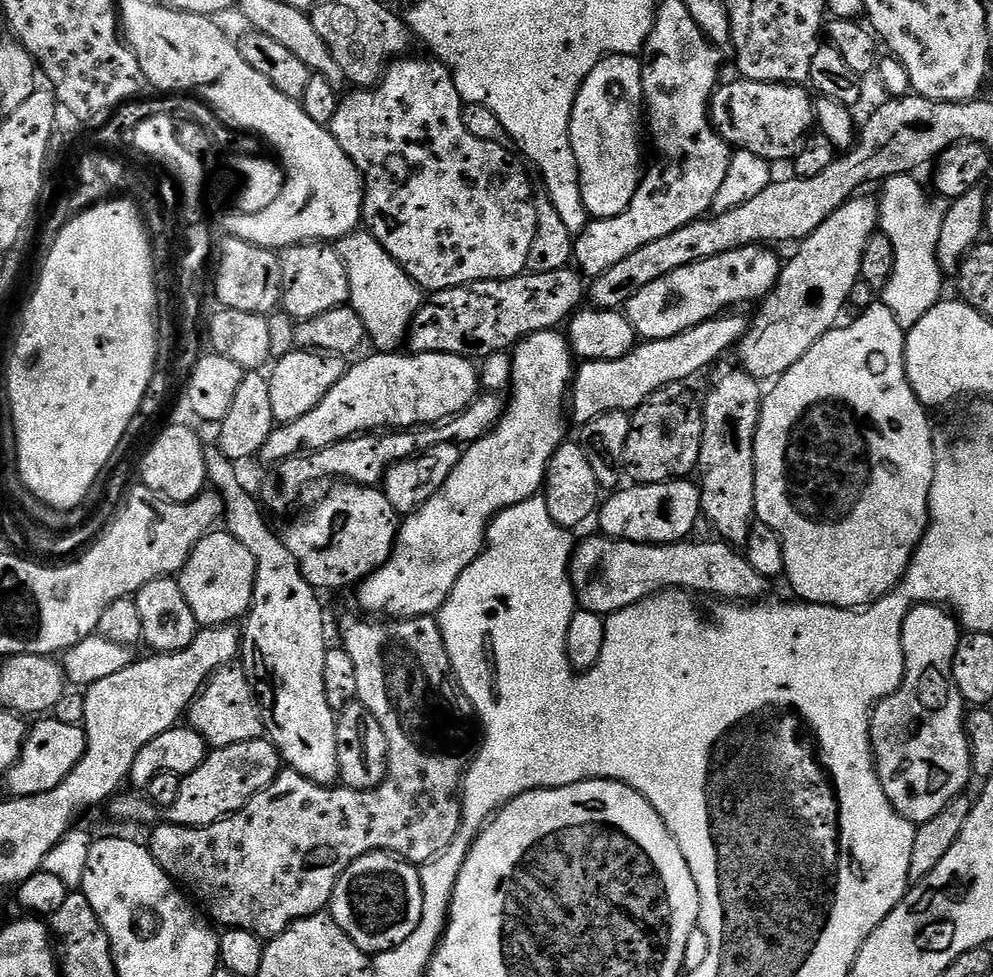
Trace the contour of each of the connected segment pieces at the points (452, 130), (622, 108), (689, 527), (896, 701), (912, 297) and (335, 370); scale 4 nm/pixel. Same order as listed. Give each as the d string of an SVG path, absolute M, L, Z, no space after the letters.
M412 55L393 60L375 88L352 90L349 96L345 95L338 106L338 114L334 114L330 125L330 131L338 146L342 146L342 150L352 159L364 178L363 227L371 232L372 237L382 246L382 250L386 250L386 254L390 254L390 258L394 258L394 262L398 262L398 266L406 270L409 278L428 294L450 290L463 284L473 284L479 280L509 280L524 275L530 258L530 245L534 242L536 233L536 207L532 201L534 187L532 188L531 182L528 181L529 169L519 159L516 161L507 152L509 149L505 145L474 138L474 134L466 130L464 104L446 65L427 55Z
M604 56L598 62L598 66L594 66L594 70L590 70L590 74L586 74L586 82L582 82L582 86L578 90L576 101L574 102L574 110L570 118L570 142L574 150L574 158L578 162L582 202L586 206L589 217L597 220L614 218L618 214L622 214L626 210L626 206L630 206L630 202L634 198L634 194L638 190L642 179L642 167L640 168L640 128L642 132L642 121L645 119L645 116L646 109L644 106L644 91L642 90L641 61L636 56Z
M685 478L683 480L669 480L667 484L637 484L633 483L632 488L627 488L627 486L621 487L619 490L613 491L612 496L603 501L598 509L598 521L600 520L599 531L606 536L613 536L616 540L629 540L630 542L638 542L639 544L678 544L689 539L688 536L696 528L696 523L701 523L702 513L700 510L700 489L691 479Z
M915 604L906 614L906 622L902 626L902 650L904 651L904 680L900 683L900 689L892 692L884 700L880 701L872 710L872 751L876 762L876 773L882 782L882 790L886 790L886 798L911 824L917 826L930 822L940 811L947 806L956 796L965 791L968 780L973 779L972 763L970 762L970 750L968 749L968 732L964 728L966 719L966 705L958 686L952 680L952 661L947 655L940 656L936 660L936 640L944 636L944 619L950 616L947 607L938 604Z
M911 175L892 176L890 179L883 181L884 200L888 204L896 204L896 220L888 224L892 232L892 273L888 276L888 285L884 288L882 302L892 311L894 318L900 323L900 327L907 330L915 326L920 318L928 310L942 300L940 291L944 288L945 273L941 272L940 264L936 261L935 247L930 246L930 232L928 236L928 196L924 193L924 188L918 181L912 180Z
M297 350L275 361L271 368L268 376L270 402L276 423L281 425L302 418L302 414L310 414L310 410L314 410L314 406L318 406L318 402L322 402L322 398L326 398L334 386L338 386L340 379L348 372L349 365L345 357L335 356L333 352Z

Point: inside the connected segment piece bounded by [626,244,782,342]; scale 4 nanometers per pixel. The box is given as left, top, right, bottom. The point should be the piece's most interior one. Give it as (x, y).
(686, 297)

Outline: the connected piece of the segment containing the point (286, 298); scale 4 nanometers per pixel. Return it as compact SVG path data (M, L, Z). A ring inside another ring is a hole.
M324 242L296 244L293 248L283 249L279 258L284 279L282 310L293 320L299 322L318 318L318 314L326 314L326 310L349 303L350 278L335 247Z

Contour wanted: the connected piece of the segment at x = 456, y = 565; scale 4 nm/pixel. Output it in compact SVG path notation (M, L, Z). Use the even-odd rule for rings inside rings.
M553 330L530 334L511 349L510 355L512 401L507 401L504 415L491 432L487 432L481 440L473 440L461 451L458 466L454 468L454 474L450 474L442 490L438 490L438 494L434 494L434 498L430 498L430 502L423 504L416 512L403 517L398 543L391 558L358 585L360 604L365 608L365 613L401 620L412 620L415 616L435 617L450 598L462 570L473 564L484 551L488 528L492 525L493 518L518 502L526 502L543 489L550 462L566 440L564 431L569 424L566 419L566 405L574 383L574 353L567 335L563 331Z

